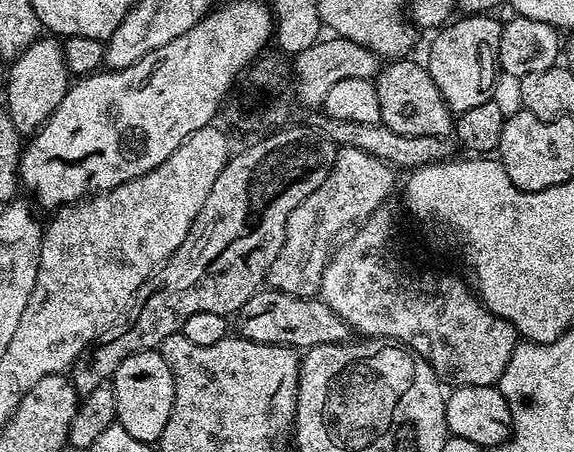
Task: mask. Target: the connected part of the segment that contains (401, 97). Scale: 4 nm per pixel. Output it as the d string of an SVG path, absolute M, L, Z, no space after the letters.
M406 57L386 62L375 76L381 110L380 124L391 129L391 133L403 133L407 137L448 136L455 127L454 112L443 101L439 89L435 89L428 70L411 60Z

